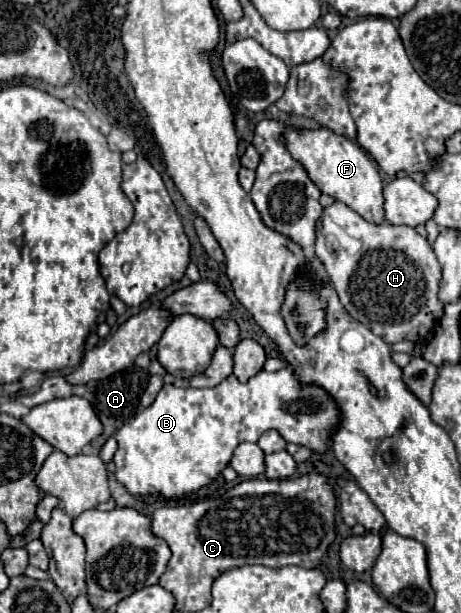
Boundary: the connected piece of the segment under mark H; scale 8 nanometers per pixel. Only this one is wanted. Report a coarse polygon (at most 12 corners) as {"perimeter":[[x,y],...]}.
{"perimeter":[[323,211],[315,255],[385,343],[443,317],[441,265],[413,227]]}

